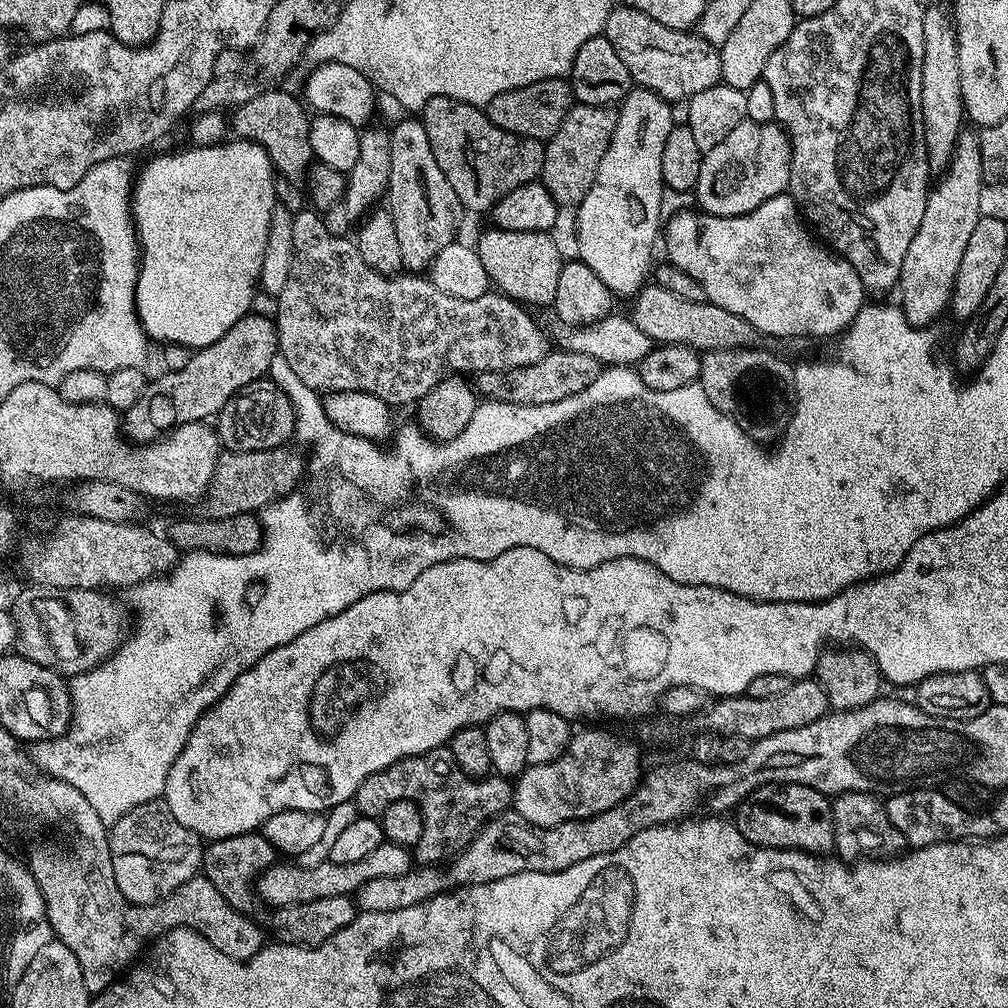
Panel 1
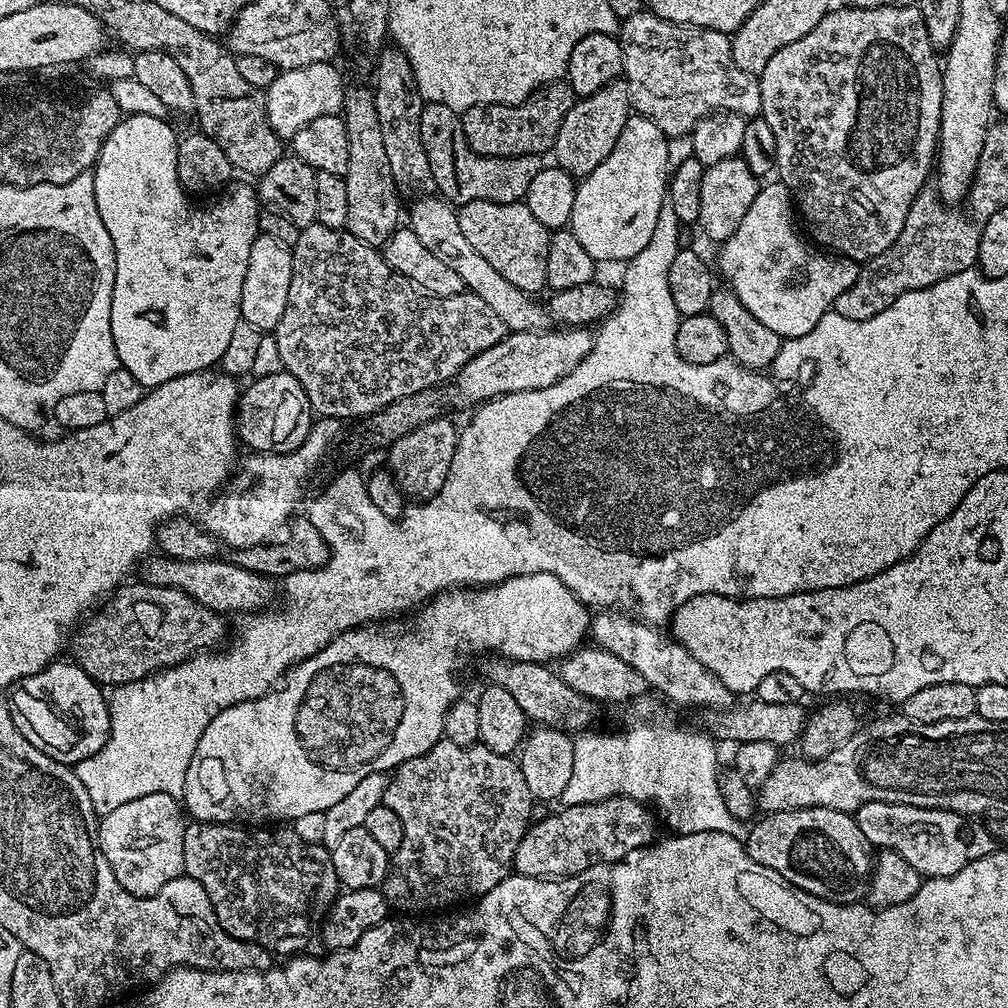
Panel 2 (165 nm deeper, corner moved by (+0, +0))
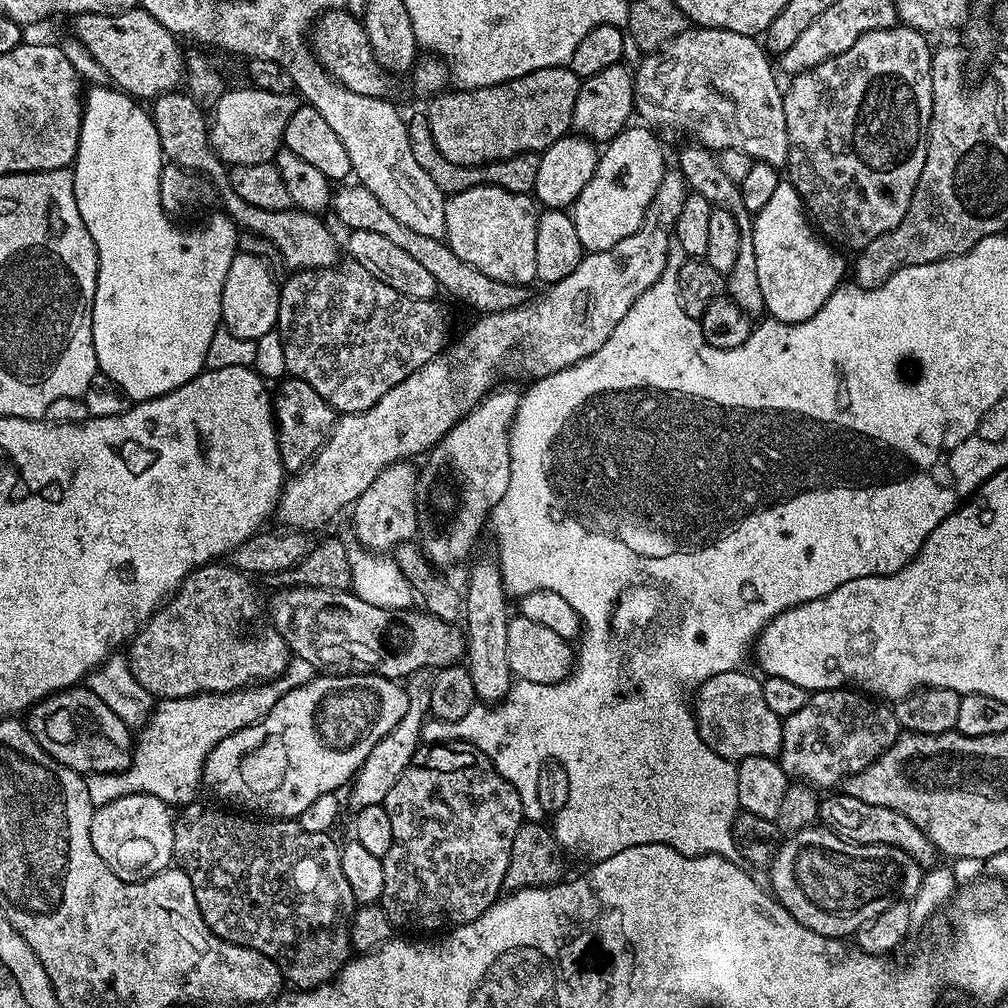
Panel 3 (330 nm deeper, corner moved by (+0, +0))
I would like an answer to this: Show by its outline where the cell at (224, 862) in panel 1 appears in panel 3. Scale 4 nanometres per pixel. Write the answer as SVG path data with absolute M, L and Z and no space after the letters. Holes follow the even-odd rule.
M200 803L185 804L175 813L172 822L174 826L174 850L172 855L180 871L185 872L190 878L190 886L194 886L194 898L198 902L198 910L202 914L206 926L210 926L212 933L226 942L250 950L258 950L258 954L266 954L266 958L270 958L280 967L281 977L287 983L289 980L292 983L289 985L293 989L318 988L322 984L335 981L354 952L350 930L348 929L348 919L358 907L354 893L350 891L350 886L346 882L346 874L342 874L341 845L339 843L335 844L331 840L333 837L327 832L302 830L302 826L292 818L249 818L244 814L227 816L220 808L207 808L206 805Z

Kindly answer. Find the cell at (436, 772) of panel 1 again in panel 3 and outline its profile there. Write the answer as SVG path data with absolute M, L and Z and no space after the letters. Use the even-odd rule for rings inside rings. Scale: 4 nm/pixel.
M449 740L442 744L430 744L420 746L413 754L411 762L402 771L390 792L386 794L383 802L386 814L390 814L390 826L394 830L394 842L390 846L390 854L382 857L384 862L384 881L382 882L382 894L379 905L386 910L393 929L409 928L412 934L440 934L445 930L451 930L462 926L466 922L474 922L490 905L495 904L501 895L504 879L506 878L506 866L510 866L510 846L514 846L514 834L518 834L520 825L525 823L522 810L522 798L518 798L518 790L478 750L473 744L467 744L461 740Z

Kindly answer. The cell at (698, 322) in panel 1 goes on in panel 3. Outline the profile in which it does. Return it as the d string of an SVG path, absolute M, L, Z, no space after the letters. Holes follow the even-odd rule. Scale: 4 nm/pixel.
M348 182L337 187L332 193L330 212L331 215L336 215L345 224L345 229L354 232L374 230L374 234L382 234L382 238L390 238L390 242L394 242L399 248L406 250L406 254L410 254L410 258L415 258L436 279L437 285L443 291L445 288L450 295L469 304L476 311L476 314L514 310L518 306L529 303L529 289L525 285L498 282L498 278L490 278L490 274L482 274L482 270L474 270L474 266L470 266L470 262L462 262L462 258L458 258L458 254L454 254L454 250L450 250L450 246L443 239L429 238L427 234L418 234L418 230L410 230L410 226L398 222L398 218L394 218L394 214L390 214L390 210L386 210L386 206L382 206L382 202L378 202L378 198L374 198L374 194L370 194L370 190L366 190L366 186L362 183Z

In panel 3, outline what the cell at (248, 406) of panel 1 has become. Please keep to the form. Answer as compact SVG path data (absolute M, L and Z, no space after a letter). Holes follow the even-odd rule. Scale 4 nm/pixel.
M284 378L279 381L278 387L274 392L274 415L276 417L276 437L280 443L280 457L284 463L284 471L288 474L301 472L305 466L312 461L313 456L320 451L320 447L327 442L328 437L332 434L332 428L336 425L338 413L335 408L331 408L305 380L295 378Z

